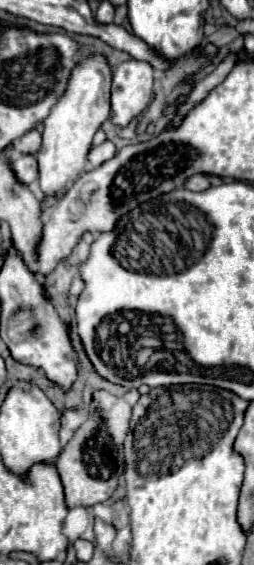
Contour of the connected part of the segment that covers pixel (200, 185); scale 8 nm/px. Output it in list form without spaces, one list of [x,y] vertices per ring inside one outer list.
[[[194,174],[194,176],[190,176],[190,178],[186,180],[184,188],[194,190],[194,192],[202,192],[202,190],[210,188],[210,184],[208,184],[208,178],[206,178],[204,174]]]

